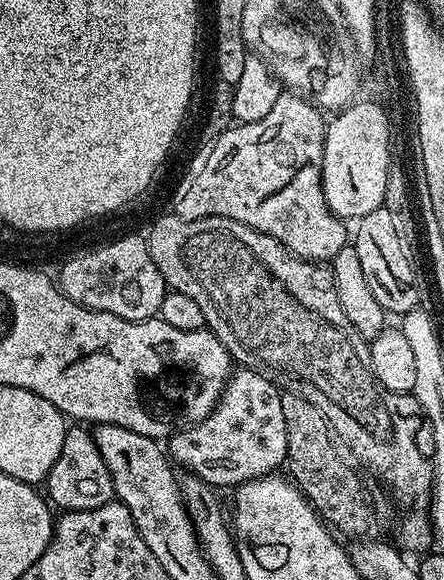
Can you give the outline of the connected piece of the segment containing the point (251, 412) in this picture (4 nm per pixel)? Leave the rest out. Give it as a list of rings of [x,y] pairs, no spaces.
[[[248,367],[238,370],[225,384],[211,415],[197,425],[174,432],[167,441],[167,453],[174,464],[214,487],[236,487],[244,481],[276,474],[280,470],[277,468],[280,465],[282,468],[287,461],[287,423],[283,419],[282,390],[264,372]]]

